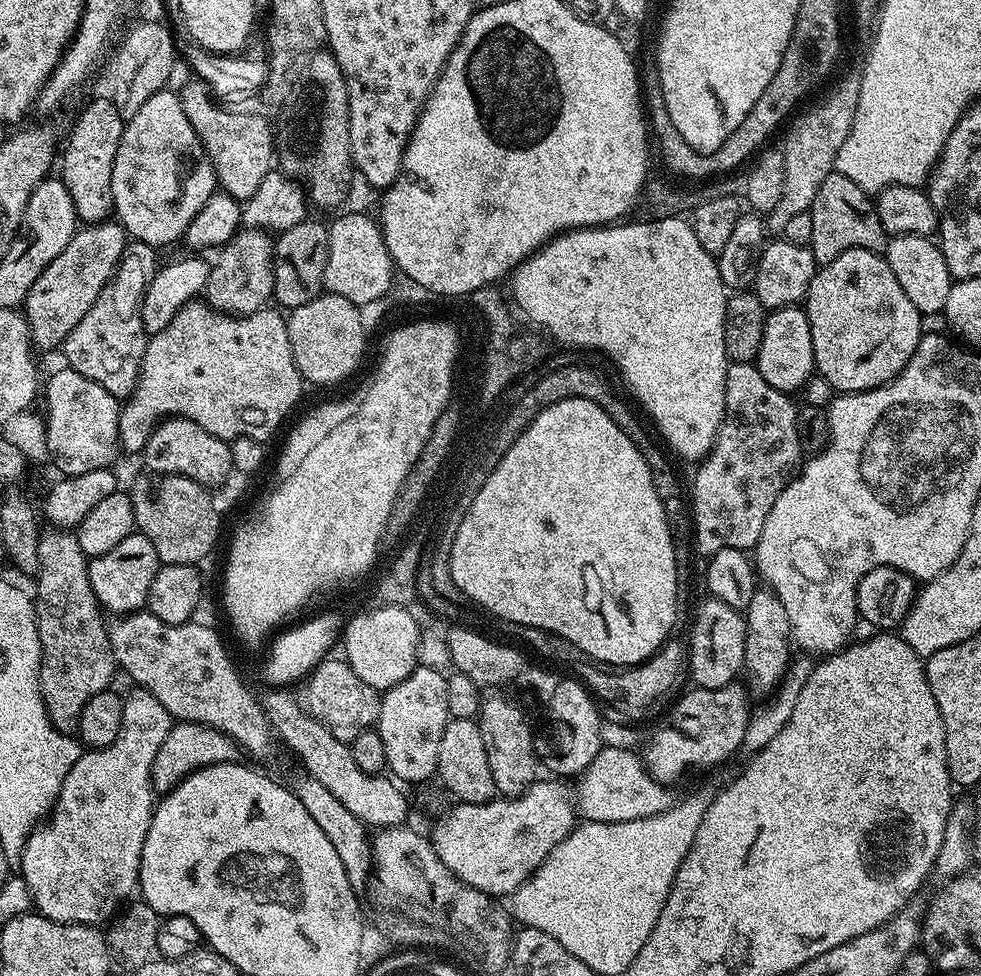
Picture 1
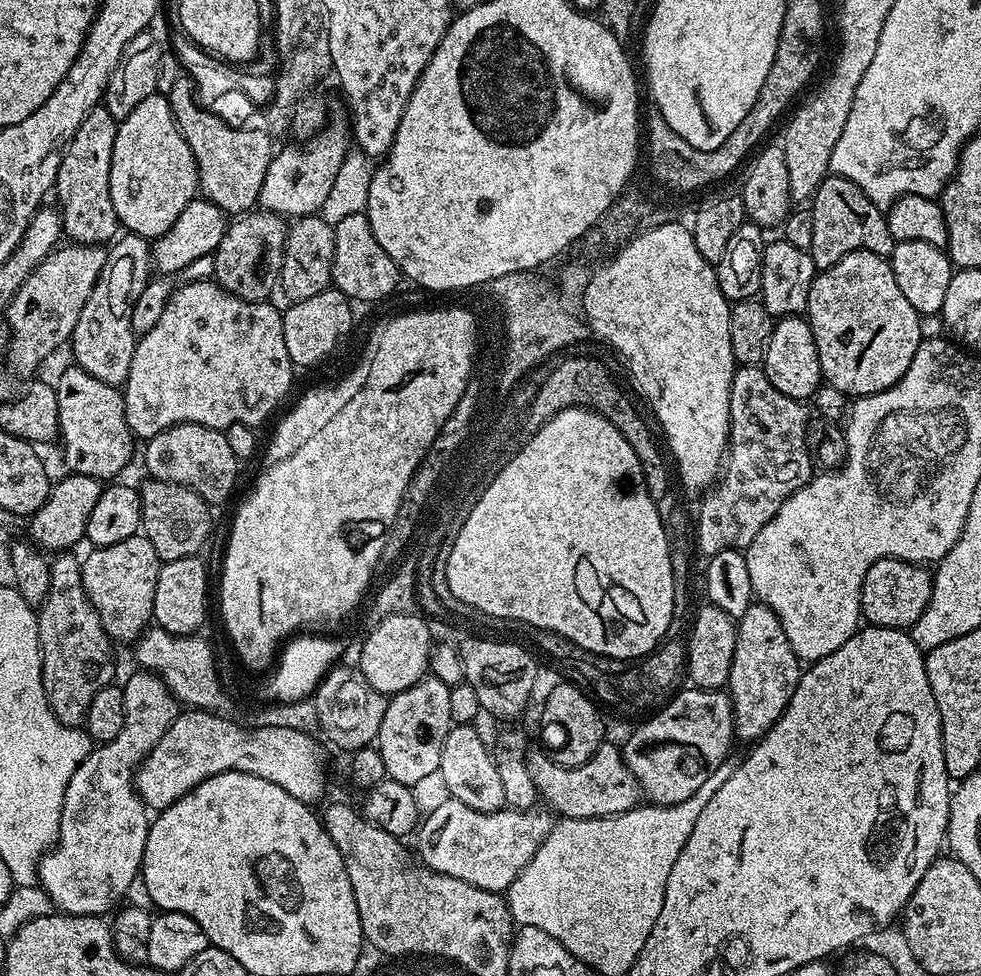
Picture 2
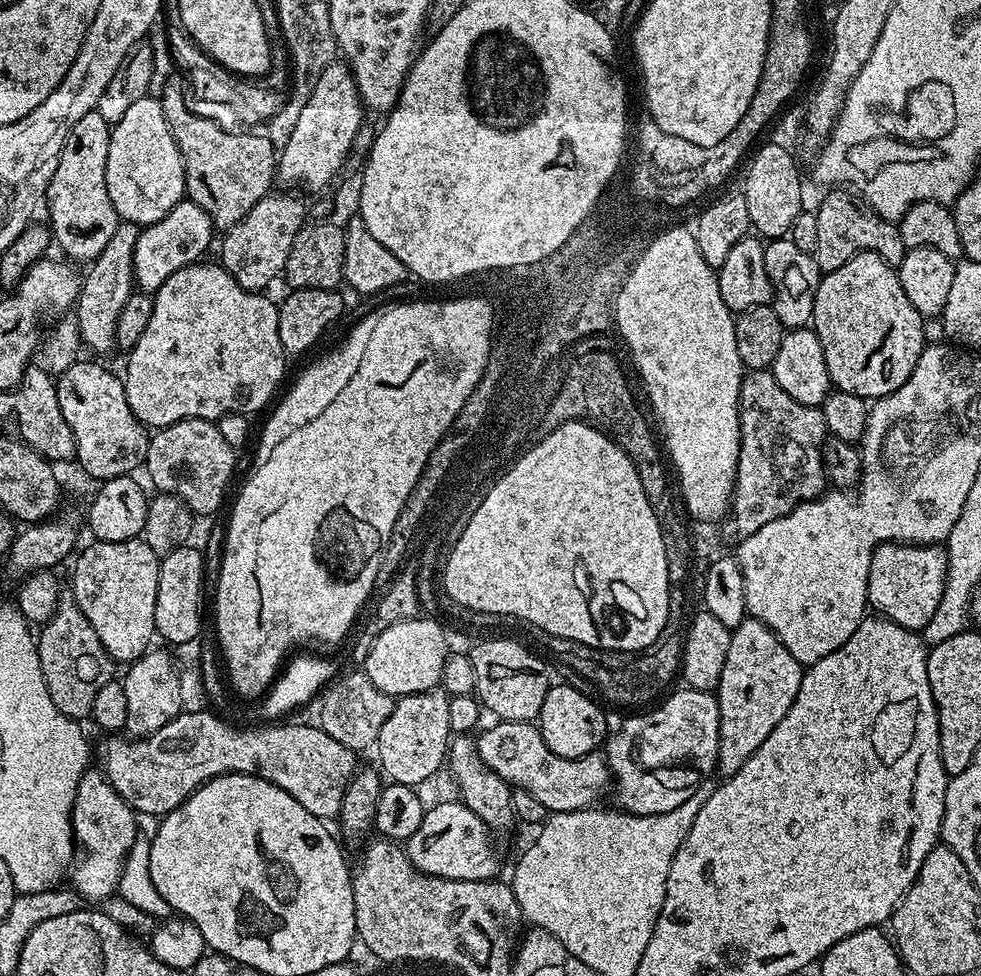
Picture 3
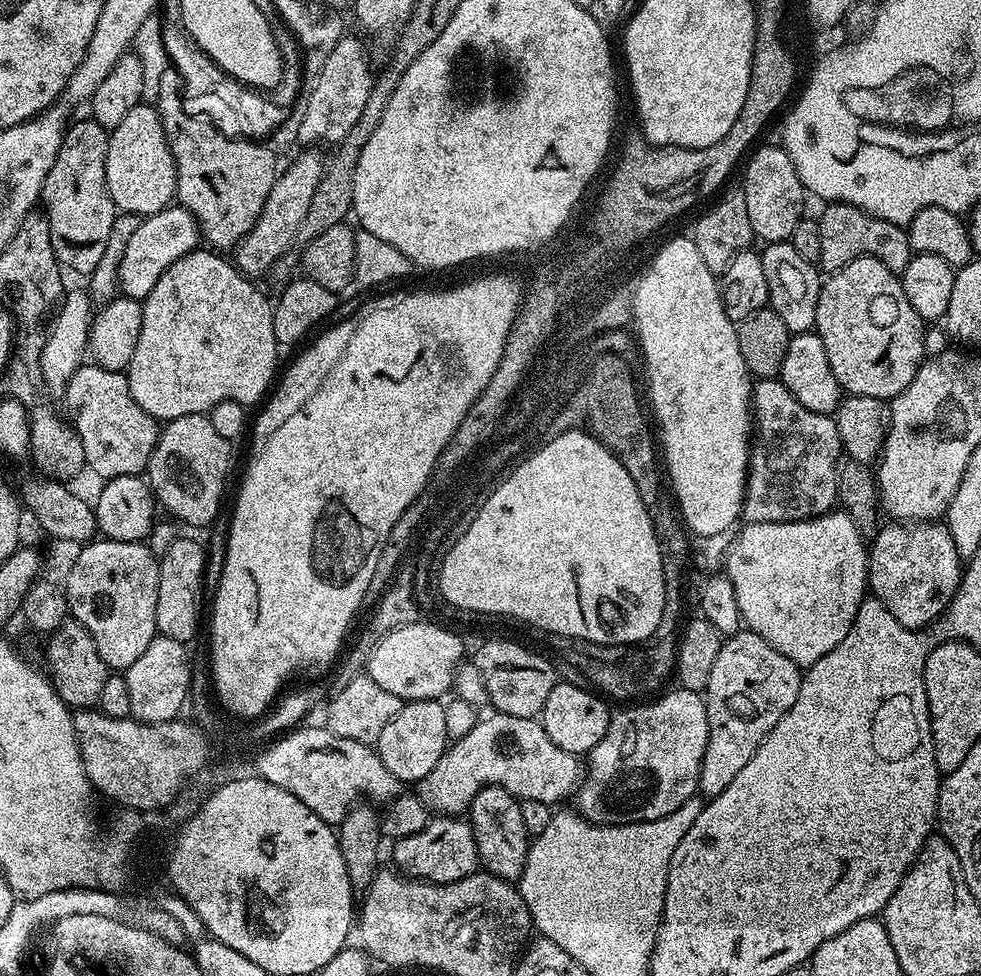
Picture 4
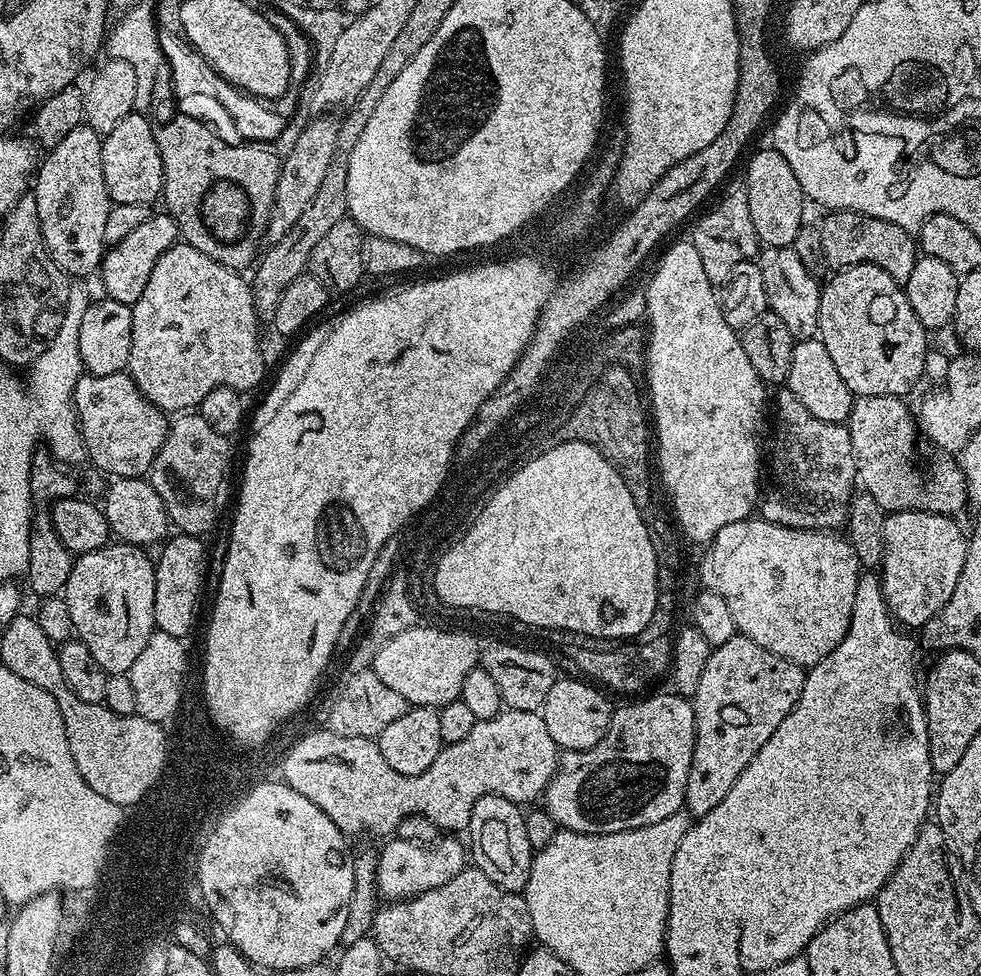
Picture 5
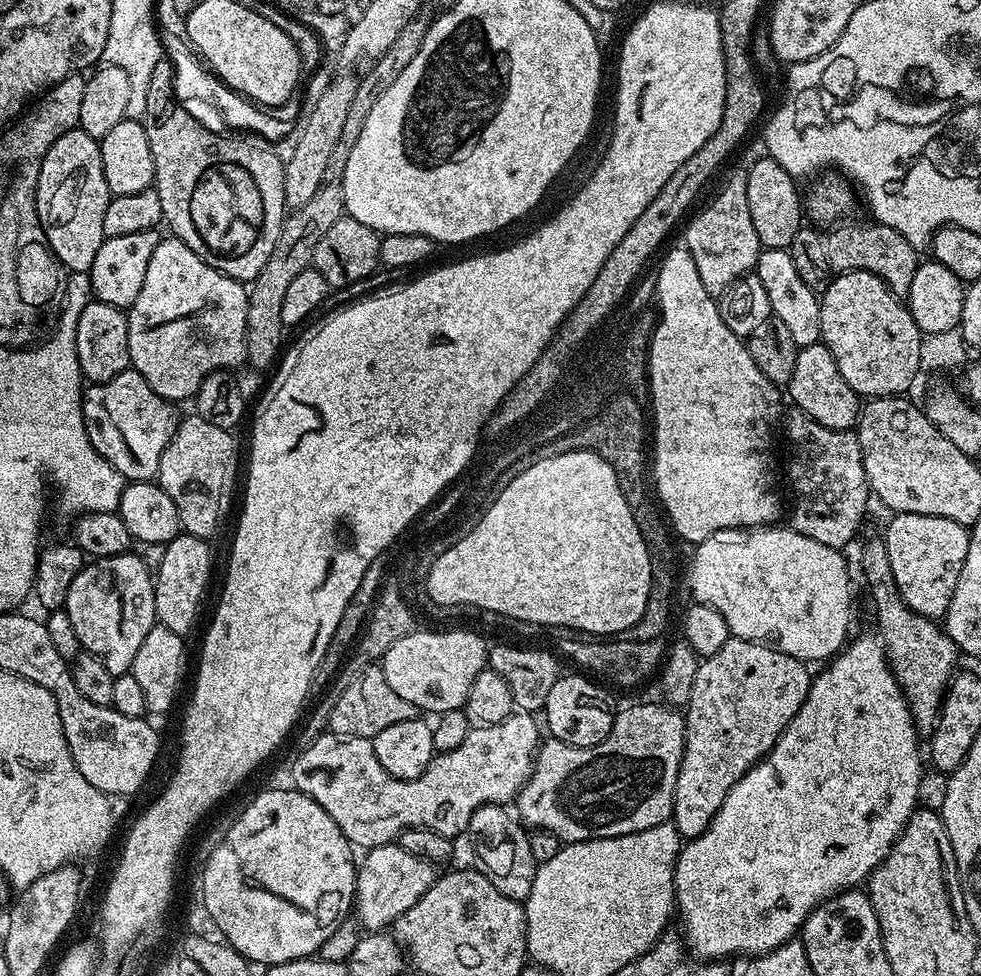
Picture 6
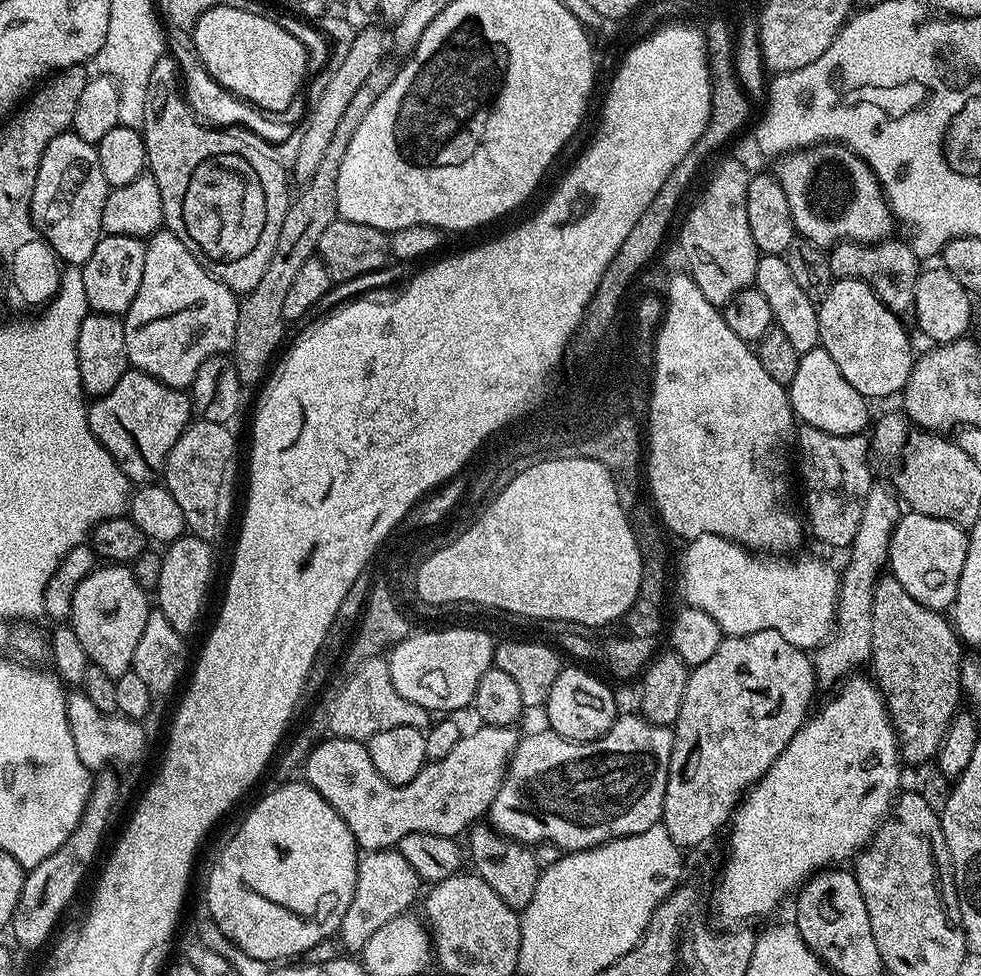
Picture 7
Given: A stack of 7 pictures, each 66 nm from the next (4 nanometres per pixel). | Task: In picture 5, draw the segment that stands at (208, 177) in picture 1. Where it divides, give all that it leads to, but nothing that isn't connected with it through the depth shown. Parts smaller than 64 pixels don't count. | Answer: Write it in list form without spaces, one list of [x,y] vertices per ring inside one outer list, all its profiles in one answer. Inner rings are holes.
[[[133,110],[129,116],[122,118],[110,134],[102,137],[102,178],[106,178],[106,190],[108,199],[113,204],[125,204],[126,202],[138,202],[151,205],[152,199],[159,197],[164,190],[164,171],[162,170],[162,154],[158,154],[158,142],[154,142],[154,130],[152,121],[145,113]]]

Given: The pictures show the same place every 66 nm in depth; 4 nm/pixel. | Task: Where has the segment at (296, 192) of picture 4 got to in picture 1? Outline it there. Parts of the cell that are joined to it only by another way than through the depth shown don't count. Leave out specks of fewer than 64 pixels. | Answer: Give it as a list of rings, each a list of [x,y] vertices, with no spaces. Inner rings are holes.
[[[249,227],[237,232],[215,253],[216,261],[213,259],[208,269],[208,284],[204,287],[203,299],[211,308],[228,316],[249,316],[251,312],[265,307],[273,299],[273,251],[274,240],[269,233]]]

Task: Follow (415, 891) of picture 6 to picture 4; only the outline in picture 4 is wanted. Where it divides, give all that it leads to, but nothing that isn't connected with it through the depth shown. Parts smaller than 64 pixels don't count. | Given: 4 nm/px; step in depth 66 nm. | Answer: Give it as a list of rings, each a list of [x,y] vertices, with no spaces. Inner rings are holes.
[[[437,815],[429,819],[428,825],[410,838],[395,841],[392,847],[392,860],[405,877],[429,884],[452,883],[466,878],[477,871],[480,855],[474,842],[472,825],[460,816]]]

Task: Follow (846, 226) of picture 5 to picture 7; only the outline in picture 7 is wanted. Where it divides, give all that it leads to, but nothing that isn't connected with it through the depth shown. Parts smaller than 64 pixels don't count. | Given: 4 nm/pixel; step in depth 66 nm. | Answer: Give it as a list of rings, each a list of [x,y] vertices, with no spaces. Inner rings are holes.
[[[896,239],[880,240],[877,244],[838,244],[828,252],[828,261],[835,279],[866,282],[890,311],[905,314],[914,309],[914,286],[922,271],[922,261],[914,254],[911,243]]]

